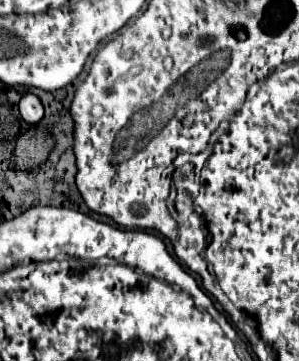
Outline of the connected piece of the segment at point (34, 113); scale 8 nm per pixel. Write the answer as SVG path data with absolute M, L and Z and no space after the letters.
M27 93L21 103L19 103L19 111L21 111L21 117L25 123L29 125L37 125L41 119L43 119L43 105L39 101L39 97Z

